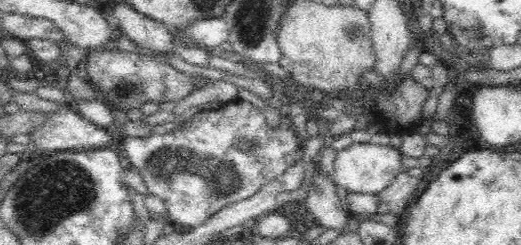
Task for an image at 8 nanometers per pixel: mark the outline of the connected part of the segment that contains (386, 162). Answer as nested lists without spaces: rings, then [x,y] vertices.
[[[353,143],[351,147],[337,153],[331,179],[339,187],[339,191],[353,193],[353,195],[379,195],[387,191],[391,183],[395,183],[397,175],[401,173],[401,153],[395,147],[371,145],[371,143]]]

